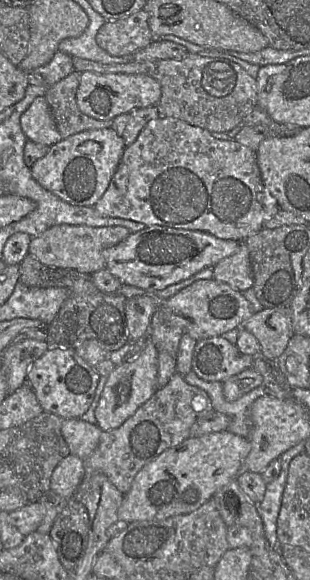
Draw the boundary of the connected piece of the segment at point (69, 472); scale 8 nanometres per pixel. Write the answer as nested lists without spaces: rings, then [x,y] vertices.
[[[70,454],[54,469],[51,476],[50,490],[64,498],[73,499],[84,476],[83,460]]]

